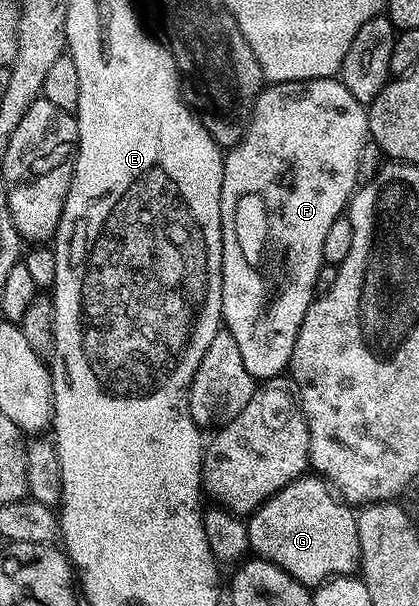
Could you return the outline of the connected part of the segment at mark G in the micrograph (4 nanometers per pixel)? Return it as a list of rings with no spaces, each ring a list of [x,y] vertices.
[[[319,476],[295,478],[286,488],[270,496],[247,519],[250,550],[257,558],[264,558],[272,566],[284,570],[303,586],[323,586],[330,578],[352,576],[361,569],[360,541],[356,527],[357,515],[351,505],[338,500],[327,482]]]

